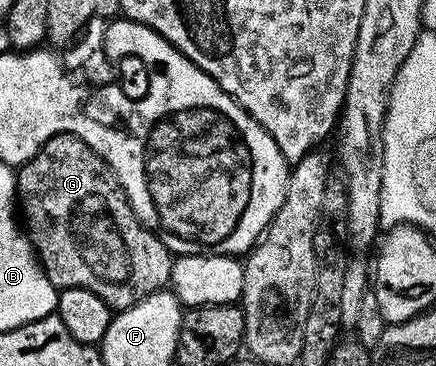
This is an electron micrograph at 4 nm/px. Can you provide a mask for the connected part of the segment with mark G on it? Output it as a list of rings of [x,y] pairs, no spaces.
[[[60,133],[40,146],[36,156],[31,161],[25,161],[23,165],[19,166],[16,188],[18,190],[19,208],[20,205],[24,208],[24,217],[28,220],[28,229],[26,225],[27,236],[31,240],[33,250],[40,264],[44,266],[44,271],[48,274],[51,281],[60,287],[76,286],[84,288],[86,291],[92,291],[94,295],[100,296],[112,311],[119,311],[129,309],[132,305],[137,305],[149,293],[161,292],[171,282],[174,254],[159,236],[155,237],[146,226],[140,225],[135,211],[128,206],[128,197],[124,194],[124,189],[120,186],[119,179],[112,174],[112,168],[113,166],[105,161],[100,154],[94,152],[83,139],[73,137],[70,133]]]

